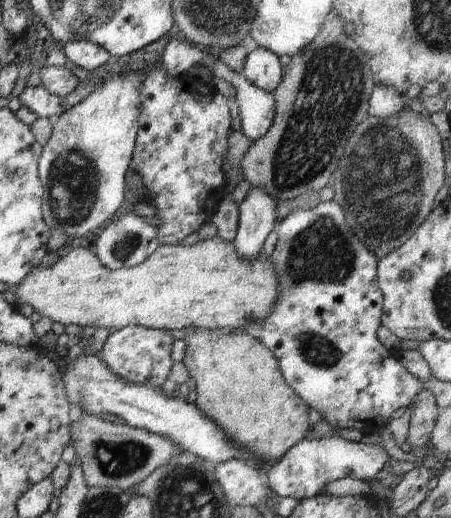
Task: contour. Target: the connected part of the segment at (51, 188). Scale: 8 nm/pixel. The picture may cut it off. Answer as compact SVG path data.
M115 71L113 74L108 76L108 79L102 80L95 90L92 90L88 97L85 97L84 101L81 101L79 104L76 104L74 107L65 108L63 106L63 98L59 98L57 95L52 95L45 89L44 86L33 87L25 86L23 93L19 95L19 101L21 105L31 109L39 118L49 118L54 120L53 122L53 133L45 147L43 147L43 152L41 153L41 158L38 162L38 175L41 179L41 185L43 189L43 196L41 197L41 206L42 206L42 217L45 221L47 227L50 231L57 229L61 231L63 235L67 238L77 238L82 241L84 245L91 242L95 238L94 231L101 227L105 221L111 219L115 213L125 205L124 195L125 195L125 176L127 175L128 169L130 169L131 159L133 156L133 151L136 143L137 131L139 130L139 89L141 89L143 82L137 77L137 74L132 71L127 71L124 73L119 73Z

